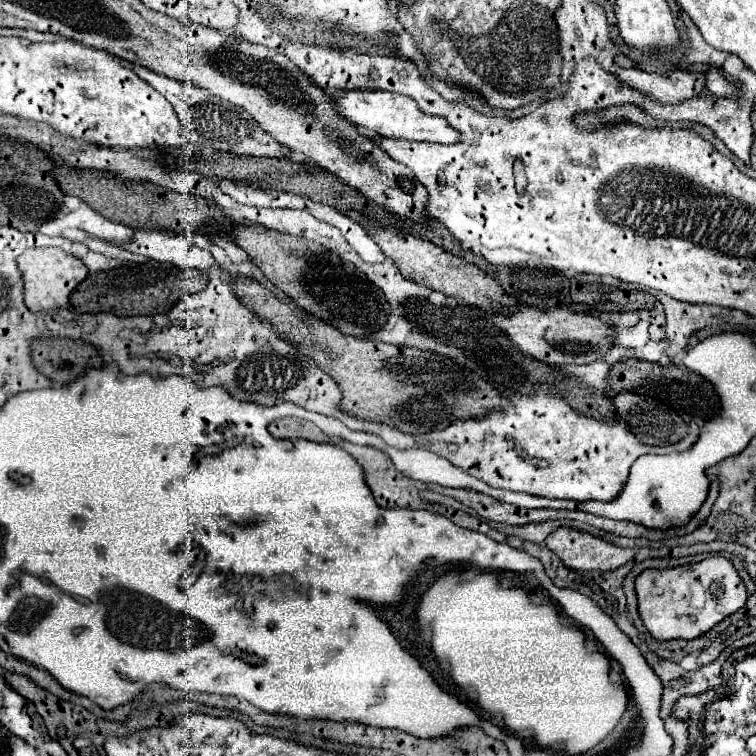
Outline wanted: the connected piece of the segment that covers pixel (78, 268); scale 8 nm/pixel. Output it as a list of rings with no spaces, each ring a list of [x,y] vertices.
[[[27,248],[19,258],[17,264],[23,272],[25,280],[25,304],[33,310],[55,310],[63,308],[69,302],[71,292],[79,282],[87,278],[87,266],[75,258],[73,254],[61,250],[61,248]]]

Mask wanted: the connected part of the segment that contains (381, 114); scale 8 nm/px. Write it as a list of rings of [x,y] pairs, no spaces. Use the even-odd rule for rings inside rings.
[[[345,90],[343,96],[331,96],[337,112],[349,120],[353,126],[375,130],[383,138],[403,138],[403,140],[423,140],[423,142],[443,142],[451,144],[459,140],[459,132],[453,130],[445,118],[425,116],[417,110],[413,100],[405,96],[395,96],[393,92],[369,92],[369,90]]]

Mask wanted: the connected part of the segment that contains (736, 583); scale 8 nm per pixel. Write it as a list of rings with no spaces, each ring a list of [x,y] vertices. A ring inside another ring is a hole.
[[[719,556],[667,570],[647,568],[637,576],[635,592],[639,616],[655,640],[693,640],[737,612],[747,600],[747,590],[737,570],[727,558]]]

